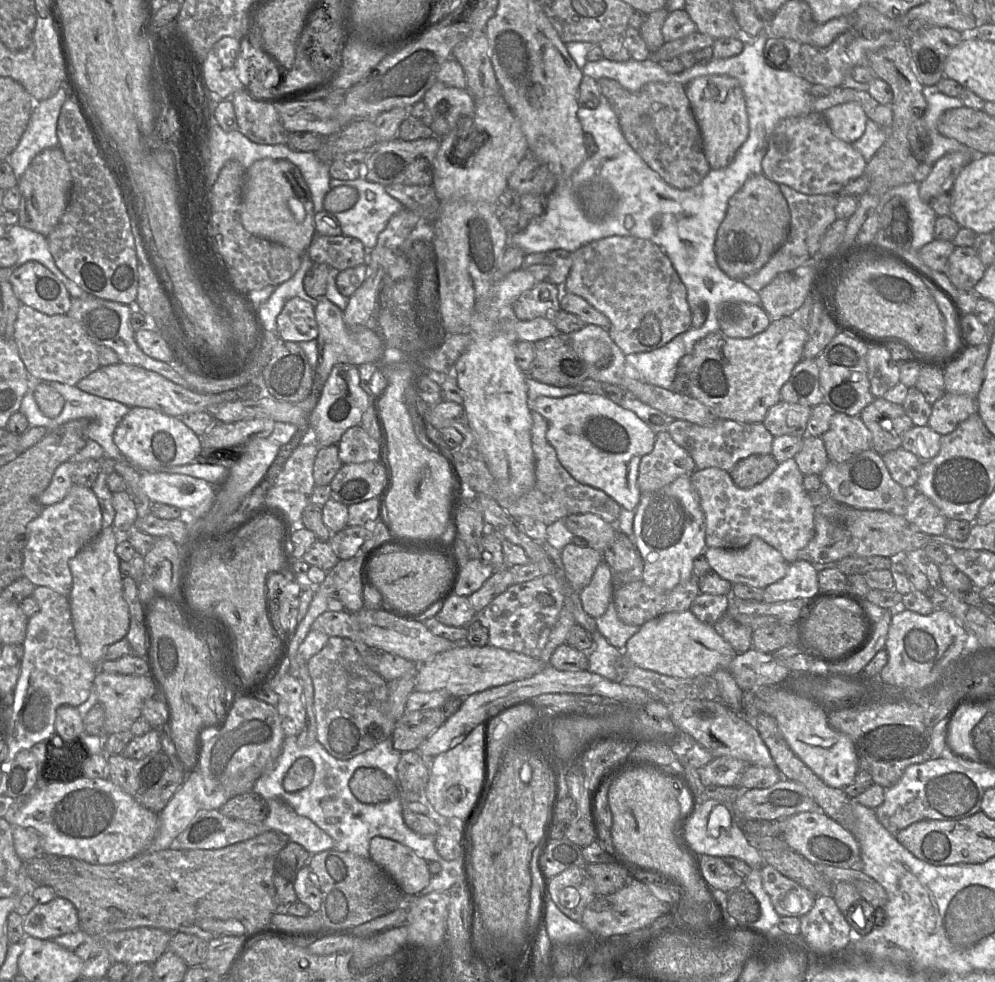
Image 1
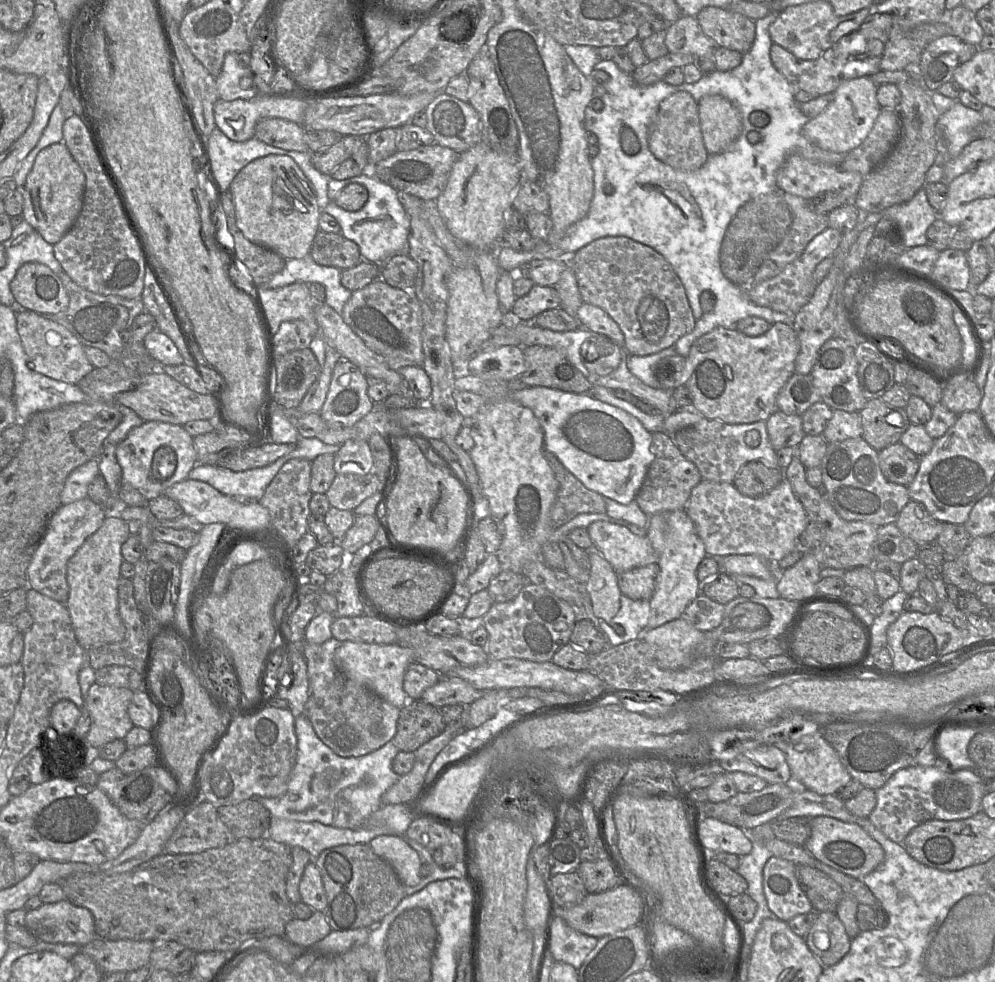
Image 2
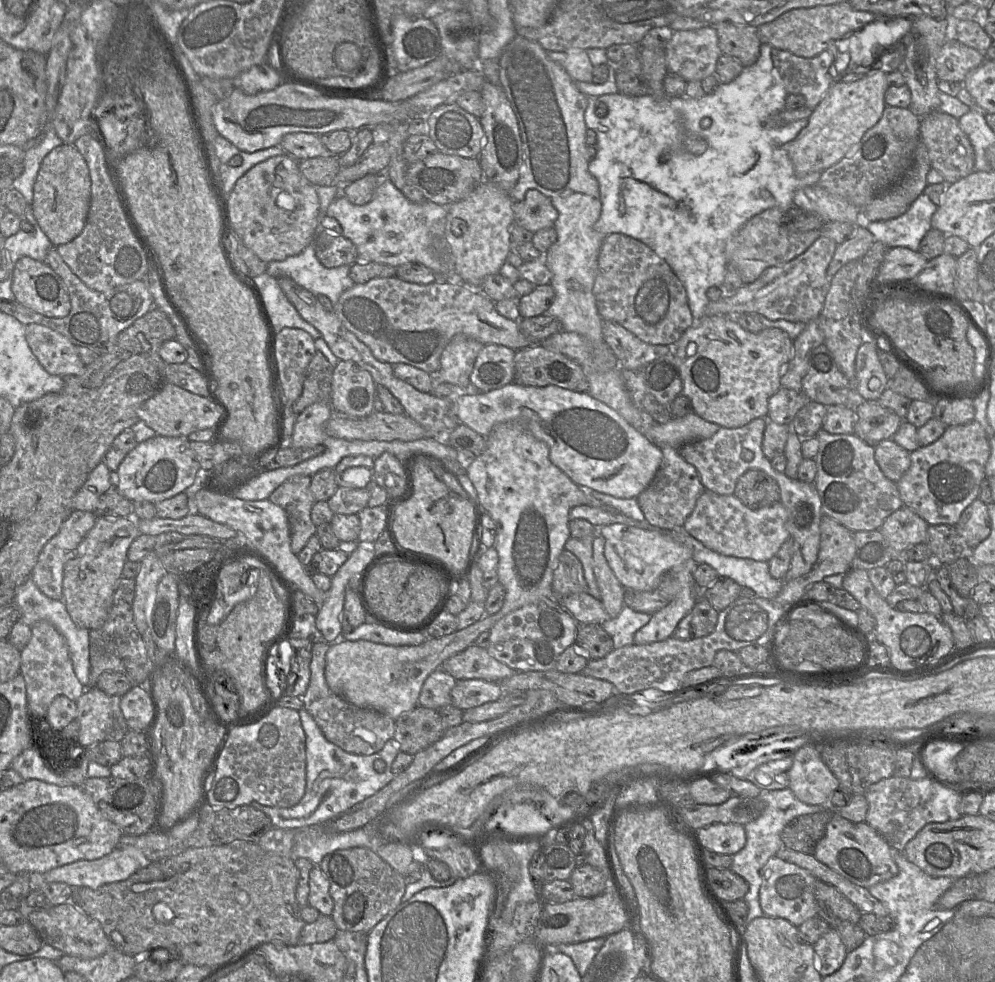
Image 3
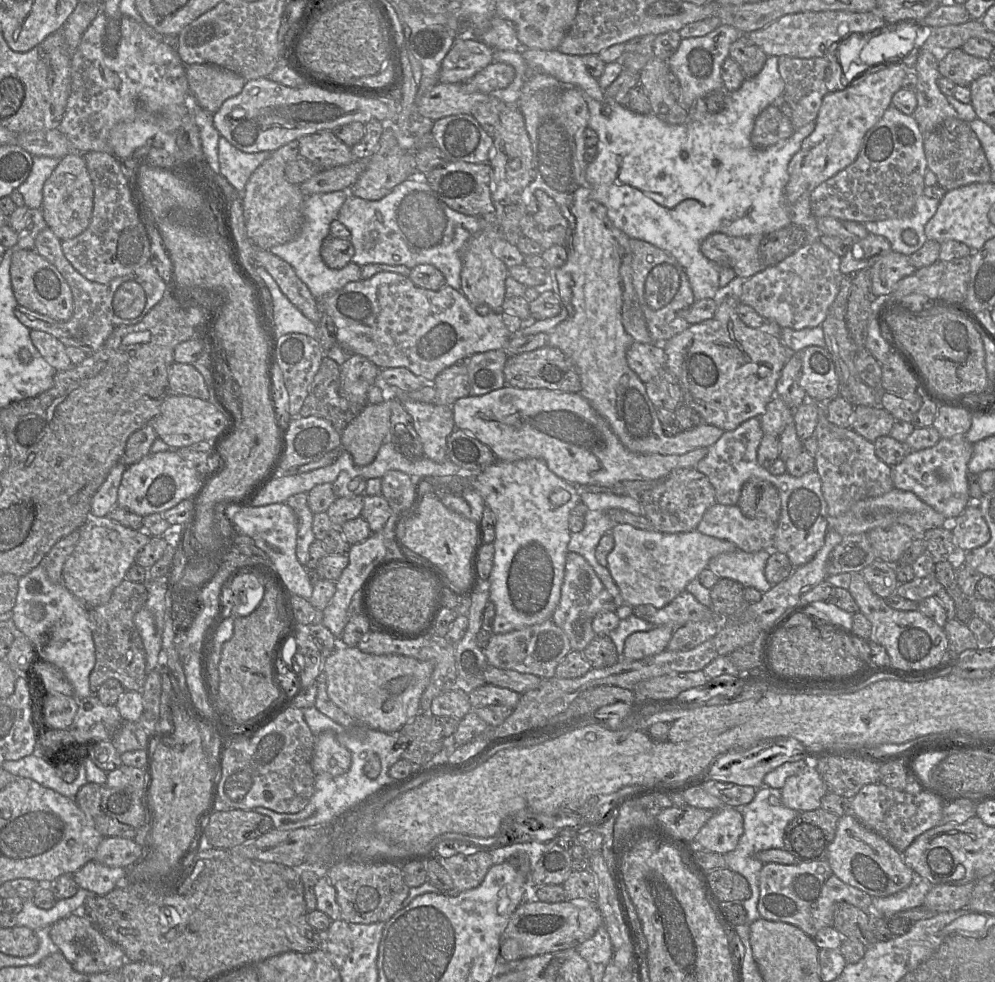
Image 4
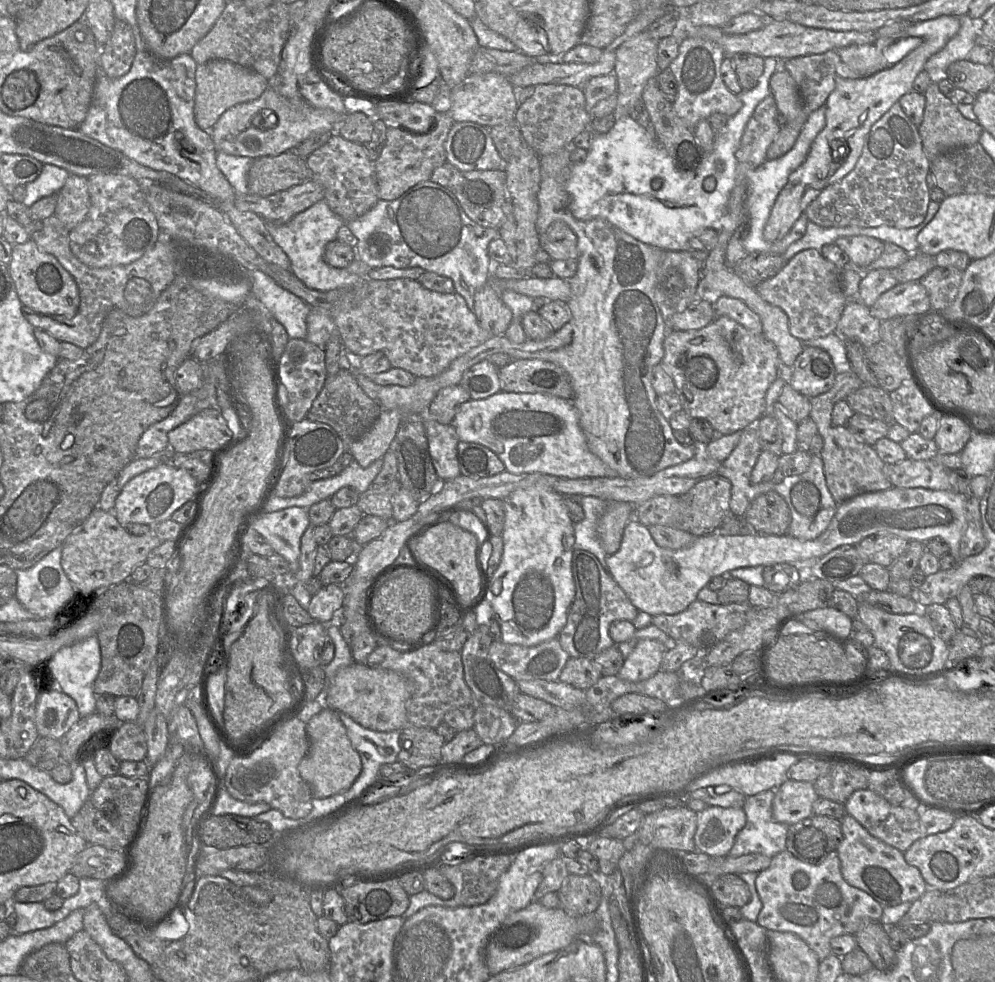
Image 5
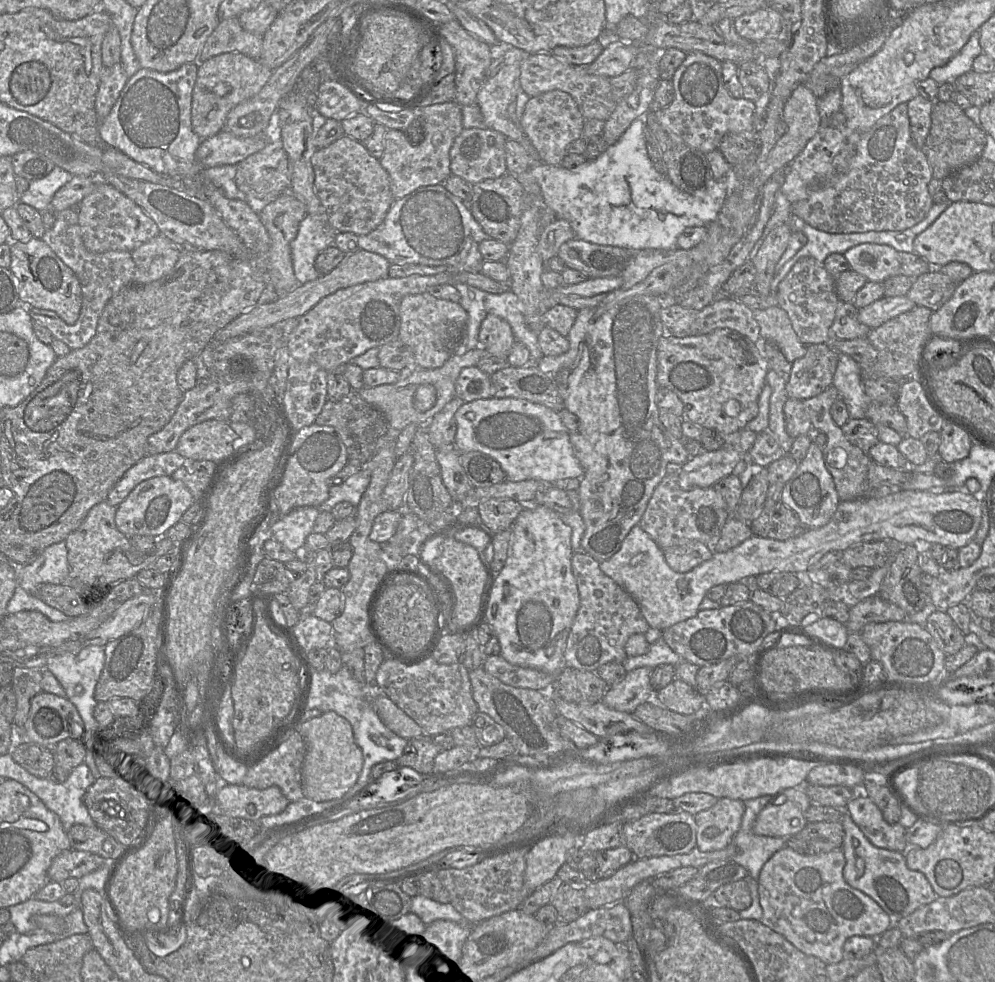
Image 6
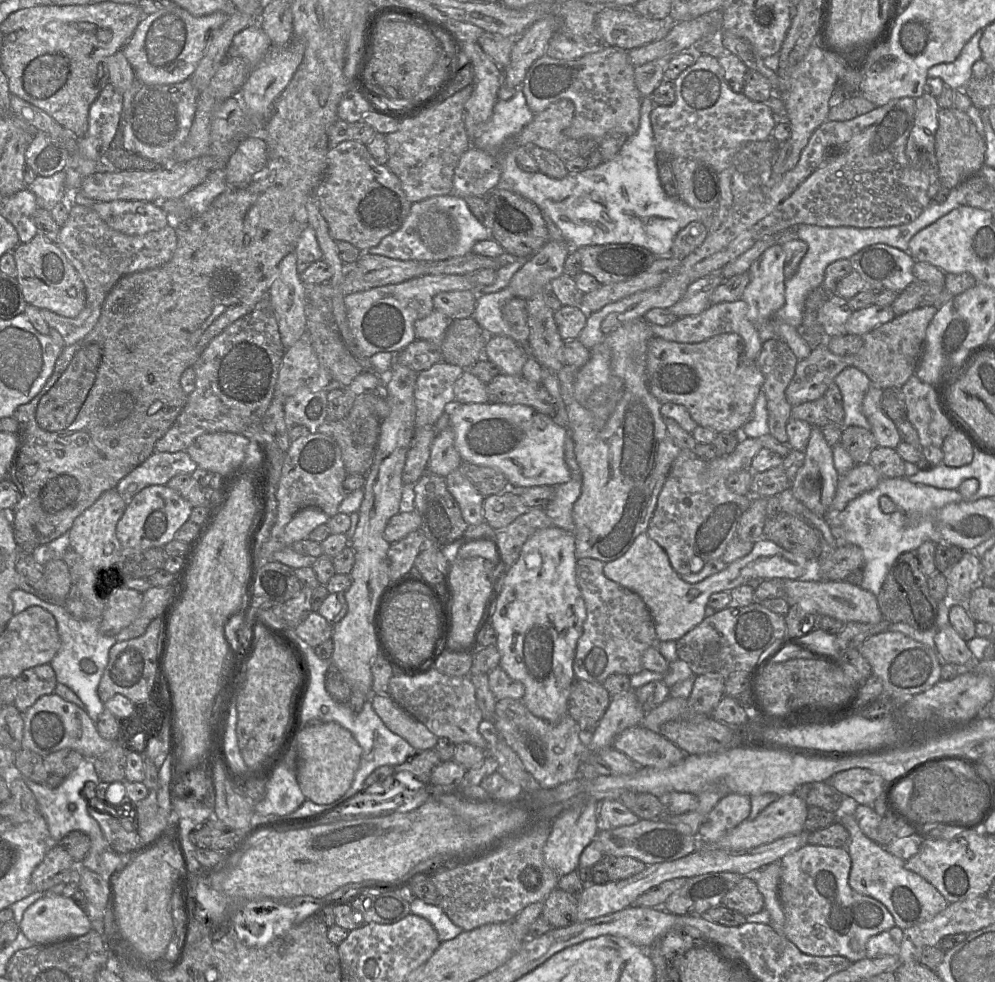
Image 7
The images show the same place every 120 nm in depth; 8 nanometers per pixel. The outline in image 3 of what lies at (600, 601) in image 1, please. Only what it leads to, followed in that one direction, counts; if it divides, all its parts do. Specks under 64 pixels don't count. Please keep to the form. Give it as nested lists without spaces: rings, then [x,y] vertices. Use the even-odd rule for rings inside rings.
[[[596,535],[592,547],[593,570],[601,593],[600,600],[610,618],[614,618],[624,606],[624,587],[614,575],[604,556],[605,538]]]

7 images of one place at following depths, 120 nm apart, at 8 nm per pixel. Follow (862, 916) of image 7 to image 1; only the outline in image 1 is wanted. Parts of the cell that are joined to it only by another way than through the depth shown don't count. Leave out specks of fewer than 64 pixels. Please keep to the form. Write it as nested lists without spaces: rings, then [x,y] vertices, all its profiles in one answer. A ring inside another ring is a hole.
[[[762,866],[761,878],[779,916],[800,918],[812,909],[816,896],[799,883],[782,875],[773,866]]]

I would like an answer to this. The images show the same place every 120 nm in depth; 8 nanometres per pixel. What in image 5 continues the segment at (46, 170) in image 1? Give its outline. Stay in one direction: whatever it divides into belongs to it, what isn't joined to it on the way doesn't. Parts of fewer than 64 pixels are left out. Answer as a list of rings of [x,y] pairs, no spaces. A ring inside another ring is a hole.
[[[70,174],[58,191],[54,214],[70,231],[81,223],[90,209],[87,177]]]

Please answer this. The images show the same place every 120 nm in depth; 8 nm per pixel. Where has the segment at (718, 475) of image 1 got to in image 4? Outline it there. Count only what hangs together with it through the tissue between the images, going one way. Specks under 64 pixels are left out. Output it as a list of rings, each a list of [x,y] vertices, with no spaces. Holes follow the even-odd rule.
[[[715,503],[704,513],[696,530],[733,542],[739,550],[756,553],[773,550],[777,524],[746,517],[738,505]]]

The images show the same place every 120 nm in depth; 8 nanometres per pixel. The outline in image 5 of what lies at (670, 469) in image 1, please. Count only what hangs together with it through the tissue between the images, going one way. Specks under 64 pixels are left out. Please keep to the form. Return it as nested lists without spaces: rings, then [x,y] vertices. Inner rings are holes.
[[[719,475],[697,482],[688,492],[679,495],[680,509],[673,528],[701,536],[717,532],[730,514],[731,483]]]

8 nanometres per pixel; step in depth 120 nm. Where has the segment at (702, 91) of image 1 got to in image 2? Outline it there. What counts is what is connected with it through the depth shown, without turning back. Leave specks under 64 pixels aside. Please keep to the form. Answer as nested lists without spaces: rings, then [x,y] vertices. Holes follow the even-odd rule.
[[[720,95],[704,96],[697,104],[703,142],[708,154],[726,151],[742,131],[739,110]]]

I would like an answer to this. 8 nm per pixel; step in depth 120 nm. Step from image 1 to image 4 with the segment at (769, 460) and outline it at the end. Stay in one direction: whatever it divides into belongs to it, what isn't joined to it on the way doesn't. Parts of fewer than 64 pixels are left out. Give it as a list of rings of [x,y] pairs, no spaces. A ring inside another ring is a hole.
[[[751,478],[743,484],[737,505],[751,519],[762,519],[775,524],[780,519],[781,499],[777,487],[759,478]]]

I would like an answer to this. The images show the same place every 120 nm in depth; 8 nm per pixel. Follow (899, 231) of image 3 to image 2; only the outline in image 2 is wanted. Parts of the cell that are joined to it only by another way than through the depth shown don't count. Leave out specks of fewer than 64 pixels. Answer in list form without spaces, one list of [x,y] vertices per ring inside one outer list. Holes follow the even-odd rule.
[[[923,187],[905,203],[893,205],[880,212],[863,214],[860,226],[876,226],[882,218],[894,220],[899,225],[903,243],[908,249],[927,244],[926,231],[938,218],[938,212],[929,204]]]

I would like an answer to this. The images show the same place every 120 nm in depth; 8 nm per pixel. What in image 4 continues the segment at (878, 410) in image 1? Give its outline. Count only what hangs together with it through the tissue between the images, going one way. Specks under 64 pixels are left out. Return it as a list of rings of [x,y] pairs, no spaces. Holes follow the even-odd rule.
[[[881,406],[855,407],[851,428],[871,442],[881,436],[888,436],[896,419]]]

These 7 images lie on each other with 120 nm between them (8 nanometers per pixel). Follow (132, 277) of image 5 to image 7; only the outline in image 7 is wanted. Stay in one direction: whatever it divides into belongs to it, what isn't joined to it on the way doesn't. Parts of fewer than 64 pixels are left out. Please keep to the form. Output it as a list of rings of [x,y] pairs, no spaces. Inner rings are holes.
[[[72,201],[68,219],[60,229],[56,244],[84,283],[86,305],[75,318],[67,318],[47,309],[40,309],[40,312],[49,327],[57,330],[69,346],[83,339],[94,328],[107,295],[122,277],[158,268],[172,258],[177,246],[176,225],[168,224],[158,231],[130,236],[109,227],[91,205]]]

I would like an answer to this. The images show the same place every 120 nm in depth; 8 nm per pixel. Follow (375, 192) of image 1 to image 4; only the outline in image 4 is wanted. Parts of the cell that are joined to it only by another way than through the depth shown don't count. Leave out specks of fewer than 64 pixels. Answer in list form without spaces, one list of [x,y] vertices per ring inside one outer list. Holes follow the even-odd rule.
[[[423,177],[410,178],[398,184],[387,196],[378,201],[365,200],[348,195],[339,210],[337,219],[351,233],[350,241],[355,249],[352,262],[366,264],[404,265],[410,269],[429,264],[442,272],[447,285],[461,290],[461,269],[464,248],[481,229],[481,218],[468,216],[450,208],[429,186]]]

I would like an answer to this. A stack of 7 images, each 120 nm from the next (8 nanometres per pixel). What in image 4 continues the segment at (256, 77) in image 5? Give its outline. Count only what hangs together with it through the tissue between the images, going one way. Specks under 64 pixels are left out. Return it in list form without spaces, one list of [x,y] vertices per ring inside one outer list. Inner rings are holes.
[[[214,64],[186,66],[191,93],[198,104],[211,114],[218,111],[226,99],[239,94],[247,82],[239,74]]]

